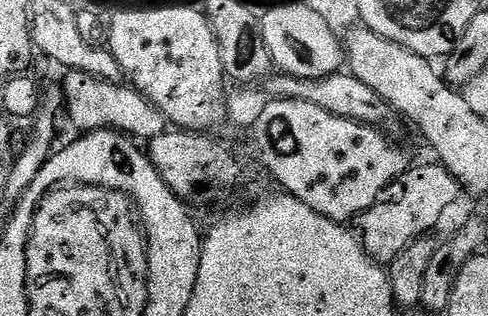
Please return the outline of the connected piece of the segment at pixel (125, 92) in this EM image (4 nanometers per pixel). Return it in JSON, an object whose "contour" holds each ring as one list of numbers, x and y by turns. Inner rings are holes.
{"contour":[[80,70,68,73,61,83,66,117,71,117,79,132,118,130,136,140,150,140,161,136,169,128,166,116,144,94,127,84,106,82]]}

